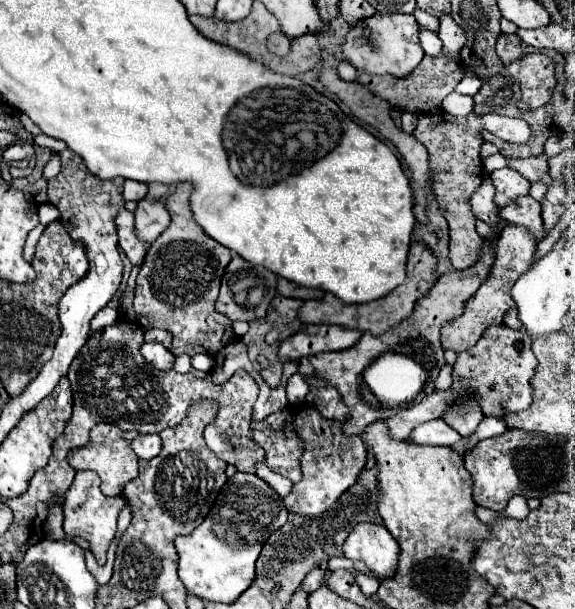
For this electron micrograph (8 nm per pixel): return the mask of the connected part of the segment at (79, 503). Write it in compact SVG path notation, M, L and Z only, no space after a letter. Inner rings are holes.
M78 471L70 489L64 495L64 531L68 537L80 535L90 543L90 551L94 553L100 565L106 563L106 553L110 541L116 533L116 519L120 513L120 497L106 497L100 490L100 478L94 471Z

